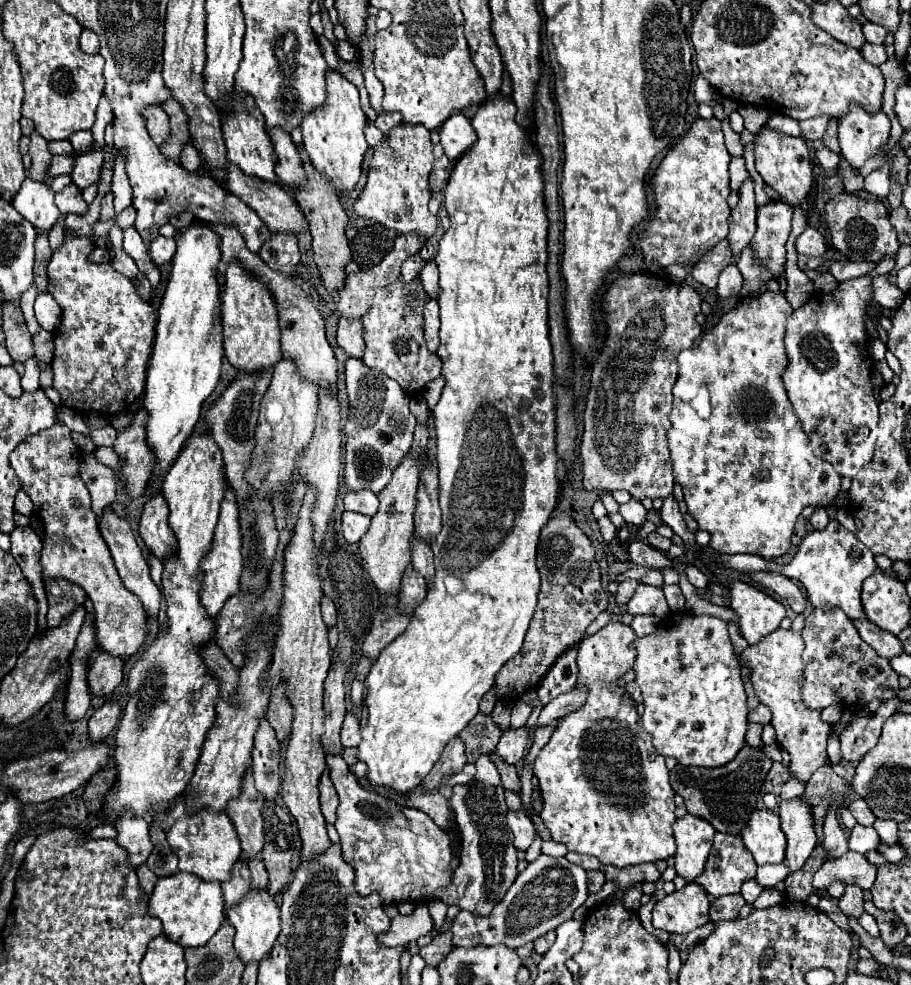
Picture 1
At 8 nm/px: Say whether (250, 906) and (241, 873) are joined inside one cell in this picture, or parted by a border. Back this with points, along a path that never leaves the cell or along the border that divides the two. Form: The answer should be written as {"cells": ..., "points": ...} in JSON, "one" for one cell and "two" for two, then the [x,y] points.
{"cells":"two","points":[[226,914],[229,911],[231,911],[231,909],[234,906],[236,906],[236,904],[239,904],[248,895],[248,892],[250,892],[251,889]]}

